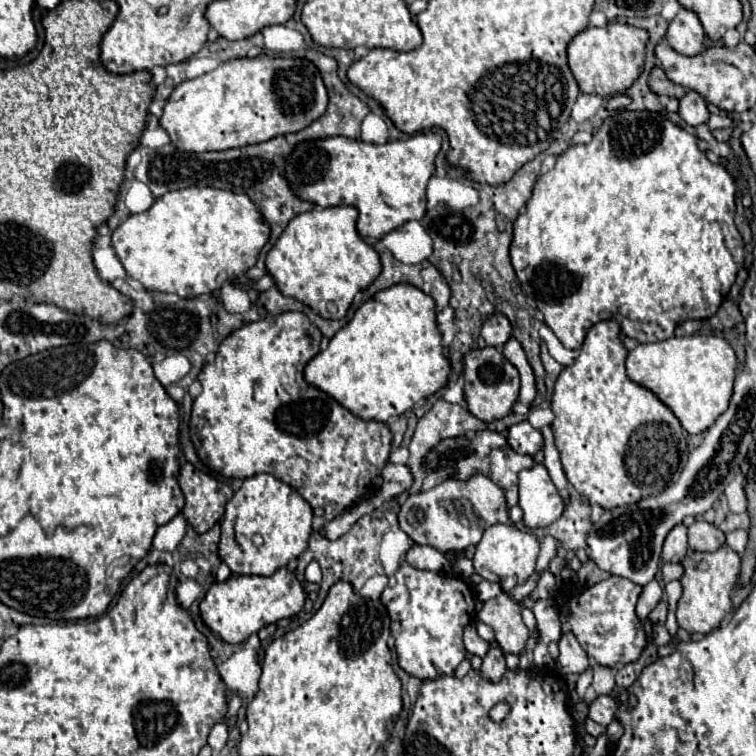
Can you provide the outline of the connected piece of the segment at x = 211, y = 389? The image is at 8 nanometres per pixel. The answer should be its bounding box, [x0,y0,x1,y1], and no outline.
[192,311,392,519]

